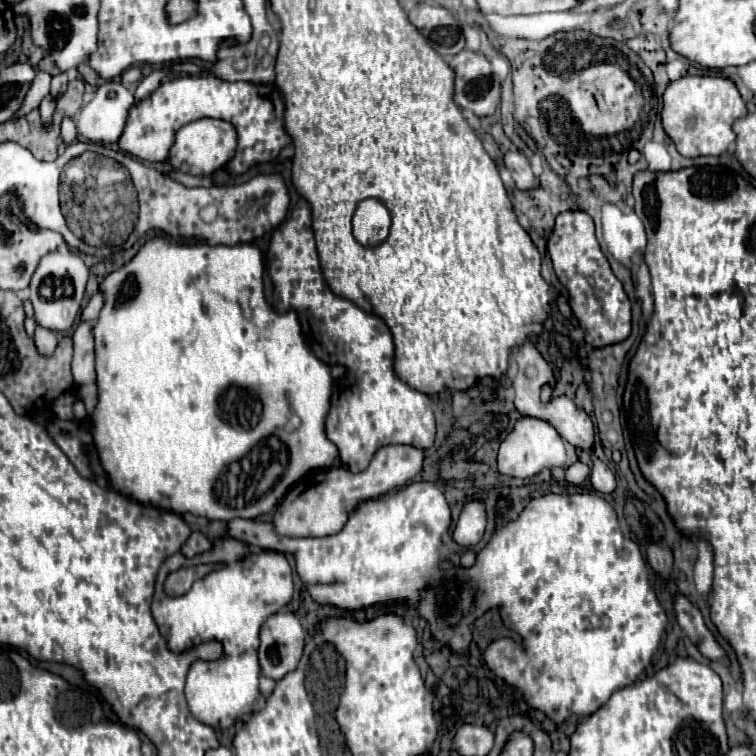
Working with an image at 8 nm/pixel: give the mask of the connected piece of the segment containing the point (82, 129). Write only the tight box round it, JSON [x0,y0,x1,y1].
[78,81,134,143]

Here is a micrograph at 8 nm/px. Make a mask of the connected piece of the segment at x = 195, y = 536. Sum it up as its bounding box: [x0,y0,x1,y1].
[180,531,210,557]

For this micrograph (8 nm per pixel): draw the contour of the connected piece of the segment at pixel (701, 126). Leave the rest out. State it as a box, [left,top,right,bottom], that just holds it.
[662,75,746,157]

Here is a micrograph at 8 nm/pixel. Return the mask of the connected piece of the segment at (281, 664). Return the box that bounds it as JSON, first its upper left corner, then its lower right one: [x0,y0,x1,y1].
[260,611,304,681]

